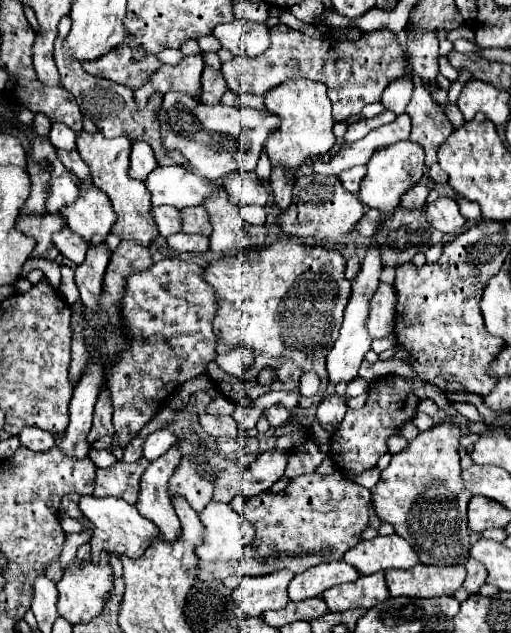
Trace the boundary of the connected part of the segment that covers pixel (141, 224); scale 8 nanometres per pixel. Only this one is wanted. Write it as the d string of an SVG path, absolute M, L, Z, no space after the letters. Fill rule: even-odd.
M80 131L76 143L78 143L76 149L82 161L90 167L94 185L107 194L116 213L117 219L112 226L111 233L120 236L121 239L136 241L142 247L150 247L160 233L150 213L150 193L146 185L142 181L130 179L130 175L126 173L130 165L130 147L132 147L130 139L128 137L106 139L100 131L96 133Z

